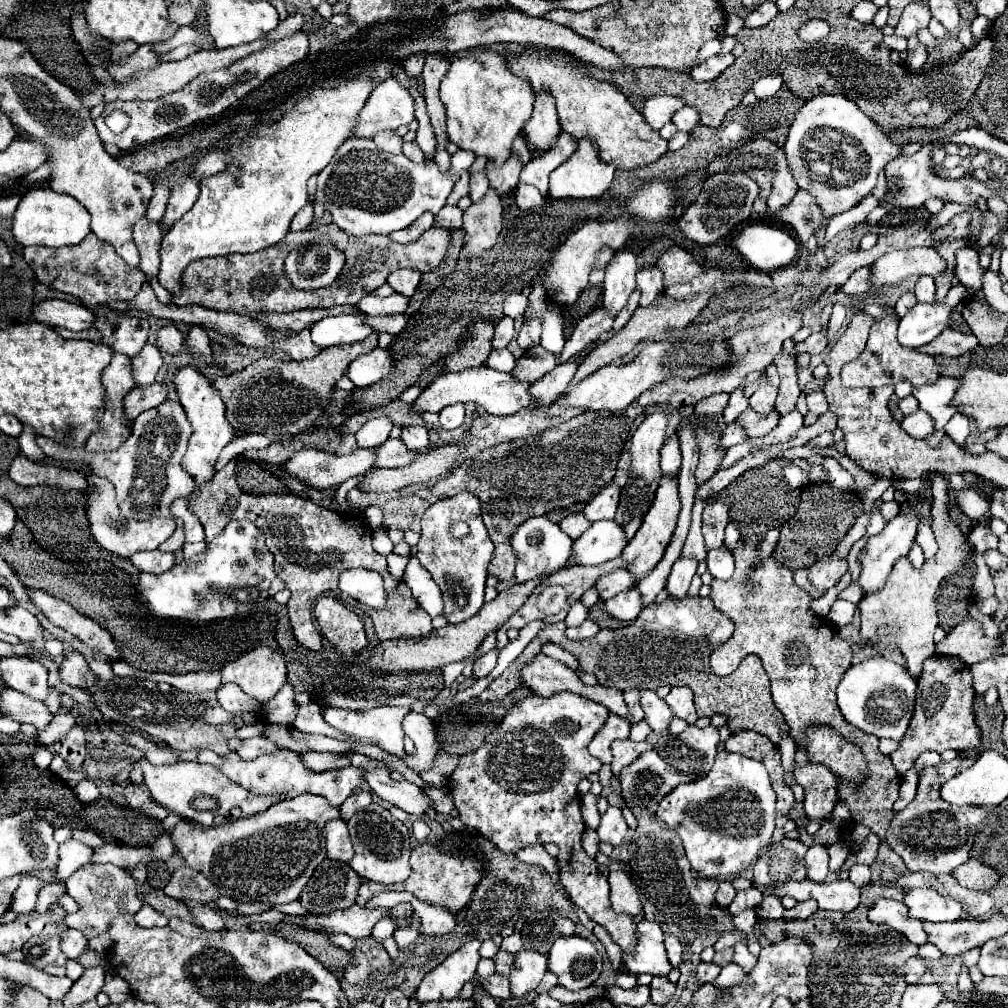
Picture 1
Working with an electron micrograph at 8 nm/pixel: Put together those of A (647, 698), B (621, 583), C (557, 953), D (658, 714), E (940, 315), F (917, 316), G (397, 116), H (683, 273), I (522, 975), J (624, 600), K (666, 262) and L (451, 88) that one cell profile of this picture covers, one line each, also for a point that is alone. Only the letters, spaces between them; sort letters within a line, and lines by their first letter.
A D
B
C
E F
G
H K
I
J
L

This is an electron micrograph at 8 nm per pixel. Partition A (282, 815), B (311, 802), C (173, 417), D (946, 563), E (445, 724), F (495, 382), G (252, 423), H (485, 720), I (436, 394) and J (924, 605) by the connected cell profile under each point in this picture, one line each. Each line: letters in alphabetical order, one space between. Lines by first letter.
A B
C
D J
E H
F I
G

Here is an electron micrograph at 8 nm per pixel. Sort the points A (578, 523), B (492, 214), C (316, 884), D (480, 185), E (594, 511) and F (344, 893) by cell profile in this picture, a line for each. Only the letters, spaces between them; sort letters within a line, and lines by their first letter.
A
B
C F
D
E

